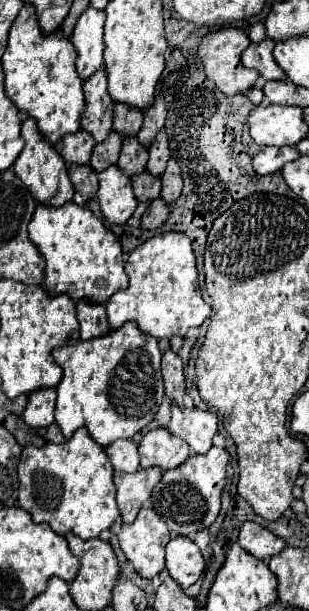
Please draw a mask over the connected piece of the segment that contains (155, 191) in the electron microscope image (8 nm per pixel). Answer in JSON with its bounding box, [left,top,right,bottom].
[131,171,161,201]

